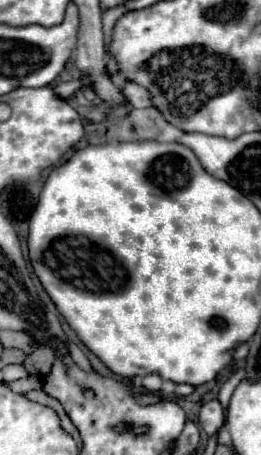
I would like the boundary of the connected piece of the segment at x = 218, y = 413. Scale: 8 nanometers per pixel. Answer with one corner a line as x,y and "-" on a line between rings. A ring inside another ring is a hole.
217,399
207,401
199,411
199,425
207,435
215,435
219,431
219,427
223,425
223,419
225,419
223,407

